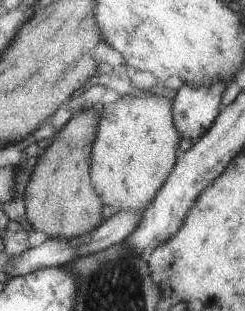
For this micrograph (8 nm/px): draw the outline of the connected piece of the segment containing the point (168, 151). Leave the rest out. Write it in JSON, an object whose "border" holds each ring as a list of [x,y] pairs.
{"border":[[[155,92],[125,95],[117,103],[101,106],[90,177],[107,214],[144,211],[173,170],[181,140],[173,122],[171,100],[156,96]]]}

